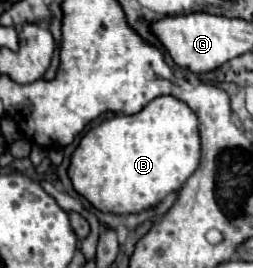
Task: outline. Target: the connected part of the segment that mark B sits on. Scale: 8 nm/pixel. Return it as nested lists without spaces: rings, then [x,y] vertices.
[[[171,95],[157,97],[149,101],[135,115],[117,115],[103,121],[99,127],[89,129],[79,147],[75,149],[69,165],[69,177],[77,193],[81,193],[95,209],[105,213],[141,213],[149,207],[161,203],[169,193],[179,191],[191,173],[199,167],[201,147],[199,147],[199,129],[197,115],[179,99]]]

